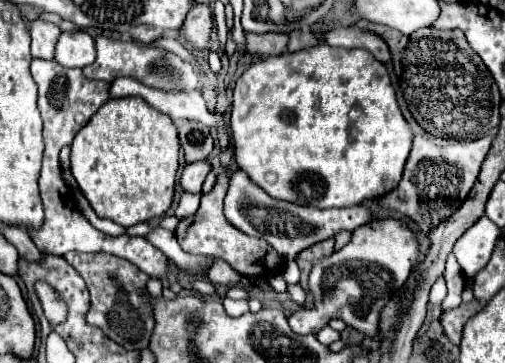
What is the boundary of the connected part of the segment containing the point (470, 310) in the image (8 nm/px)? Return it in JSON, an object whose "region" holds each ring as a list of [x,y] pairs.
{"region":[[[472,301],[472,303],[462,303],[458,309],[452,309],[448,313],[442,313],[440,315],[440,321],[442,321],[442,327],[444,327],[444,333],[448,335],[448,339],[458,345],[460,343],[460,335],[462,335],[462,327],[464,323],[476,315],[478,311],[482,309],[480,301]]]}

